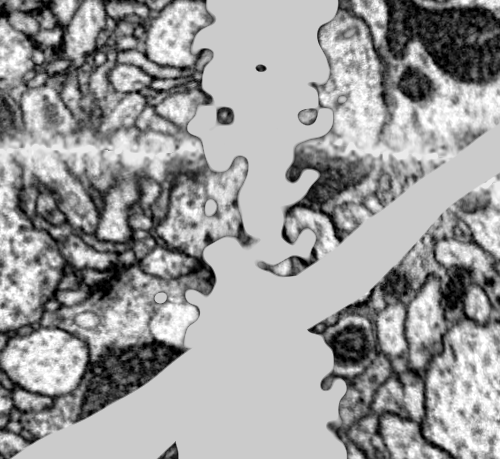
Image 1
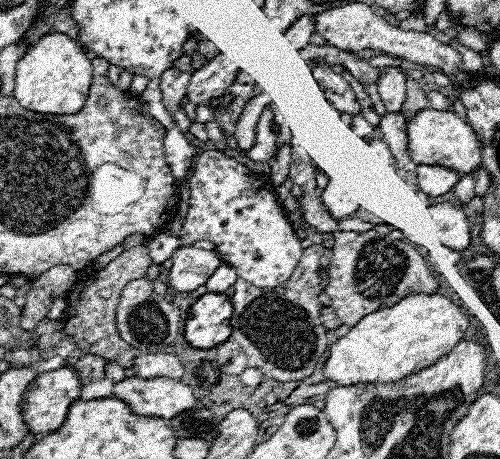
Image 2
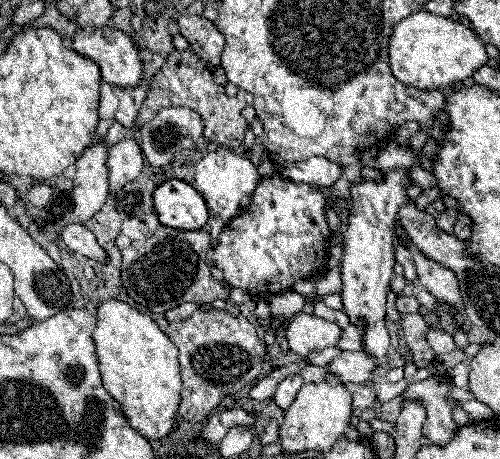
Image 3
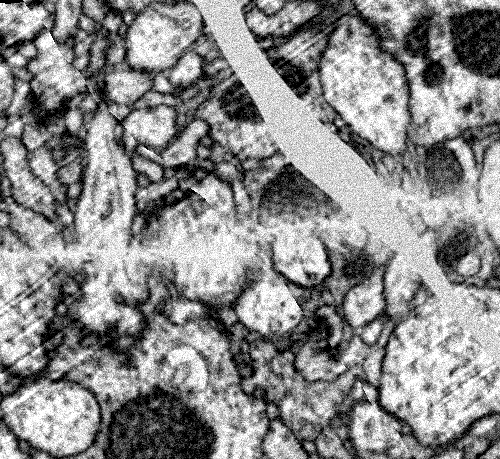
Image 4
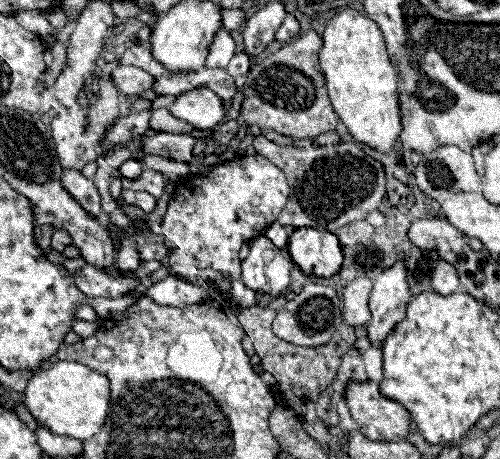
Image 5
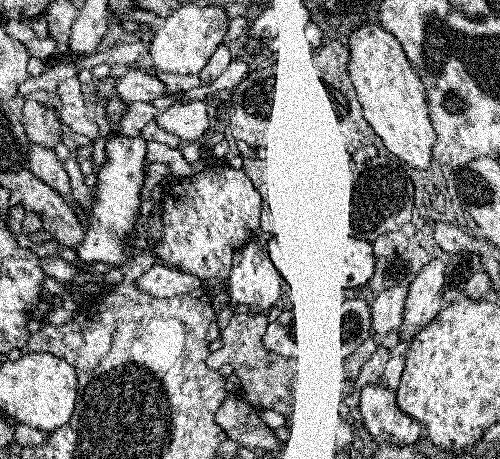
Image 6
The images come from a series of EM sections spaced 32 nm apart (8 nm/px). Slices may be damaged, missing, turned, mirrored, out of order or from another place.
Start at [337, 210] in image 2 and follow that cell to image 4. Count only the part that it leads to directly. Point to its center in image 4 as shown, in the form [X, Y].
[157, 127]

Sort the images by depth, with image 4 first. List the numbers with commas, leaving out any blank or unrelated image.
4, 3, 6, 1, 5, 2

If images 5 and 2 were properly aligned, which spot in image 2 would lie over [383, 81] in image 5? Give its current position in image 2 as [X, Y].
[389, 368]

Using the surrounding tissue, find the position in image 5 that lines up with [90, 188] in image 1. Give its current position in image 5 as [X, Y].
[106, 221]

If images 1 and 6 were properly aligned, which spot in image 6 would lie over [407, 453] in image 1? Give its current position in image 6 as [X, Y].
[383, 424]

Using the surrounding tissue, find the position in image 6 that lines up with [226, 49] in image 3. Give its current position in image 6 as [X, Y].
[215, 410]

